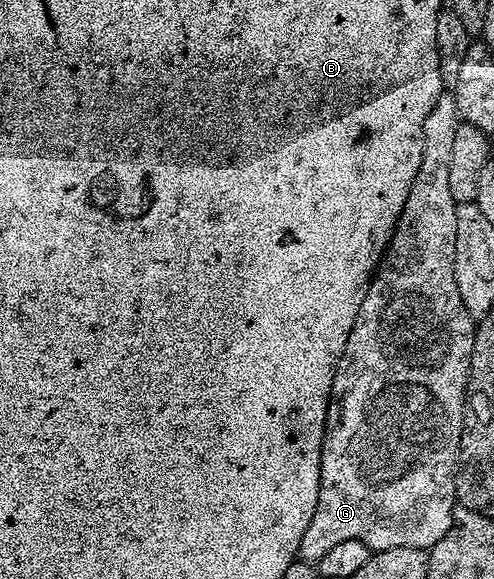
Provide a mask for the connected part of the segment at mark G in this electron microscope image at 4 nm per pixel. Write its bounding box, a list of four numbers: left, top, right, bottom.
[298,90,477,562]

